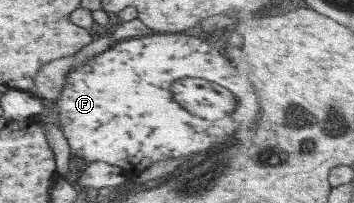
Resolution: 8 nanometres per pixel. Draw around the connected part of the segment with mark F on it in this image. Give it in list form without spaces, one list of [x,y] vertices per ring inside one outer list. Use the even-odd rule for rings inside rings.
[[[154,32],[153,34],[144,34],[132,38],[121,39],[119,42],[115,42],[115,45],[111,45],[109,49],[105,49],[103,53],[99,53],[95,59],[89,58],[81,65],[81,67],[77,66],[73,71],[68,71],[65,75],[65,83],[62,86],[61,92],[55,99],[57,103],[53,103],[53,109],[57,109],[57,121],[61,123],[63,137],[65,137],[67,143],[69,143],[70,156],[81,157],[88,165],[93,161],[114,165],[121,170],[121,173],[123,173],[125,177],[135,177],[135,175],[141,173],[139,167],[145,169],[147,165],[153,165],[153,163],[163,161],[163,159],[177,159],[177,161],[185,163],[185,161],[189,161],[189,157],[191,157],[195,151],[209,151],[211,147],[215,147],[215,145],[219,145],[219,143],[223,143],[223,141],[229,141],[229,139],[233,137],[233,133],[235,133],[239,127],[253,127],[253,125],[237,125],[237,123],[255,123],[257,117],[259,117],[259,111],[261,111],[261,107],[259,107],[259,97],[257,97],[257,93],[255,93],[255,87],[253,87],[253,83],[251,83],[251,77],[249,77],[249,83],[243,83],[243,77],[239,77],[237,69],[235,69],[235,67],[233,67],[219,51],[215,51],[215,49],[209,47],[209,45],[213,44],[199,36],[187,36],[187,33]],[[181,77],[201,77],[201,79],[213,81],[213,83],[217,83],[217,85],[229,89],[229,91],[239,99],[237,111],[233,111],[233,113],[229,115],[229,117],[231,117],[231,123],[201,123],[201,121],[197,123],[197,119],[195,119],[195,123],[193,123],[193,121],[189,123],[187,119],[193,119],[193,117],[191,117],[189,113],[185,113],[185,111],[171,99],[171,93],[169,93],[169,85],[171,85],[175,79],[181,79]]]

